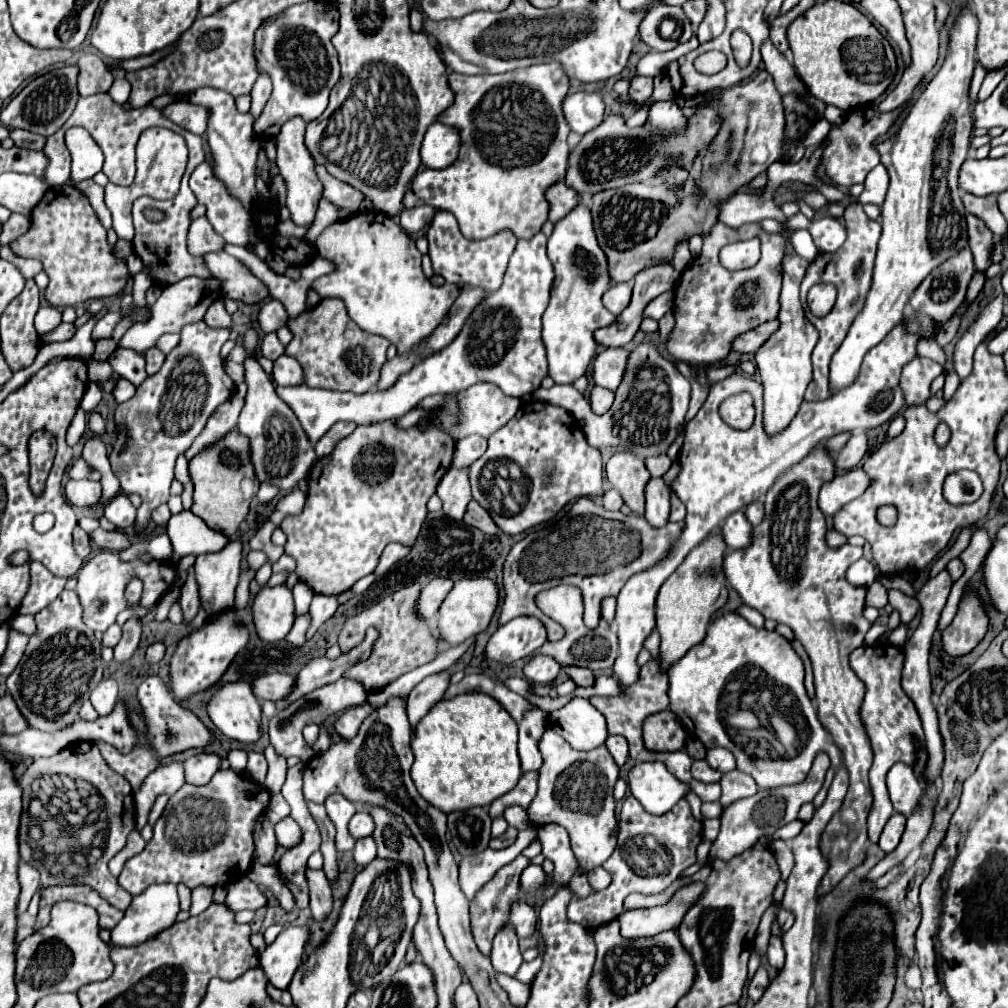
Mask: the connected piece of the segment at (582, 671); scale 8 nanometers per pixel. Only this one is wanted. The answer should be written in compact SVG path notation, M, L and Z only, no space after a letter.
M566 668L568 676L578 684L578 686L594 686L594 672L588 668Z

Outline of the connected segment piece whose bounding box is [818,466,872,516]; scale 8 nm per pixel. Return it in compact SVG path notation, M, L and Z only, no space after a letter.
M862 466L852 468L850 472L836 476L832 482L826 482L820 490L818 506L826 516L834 516L844 504L856 500L870 486L868 474L864 474Z

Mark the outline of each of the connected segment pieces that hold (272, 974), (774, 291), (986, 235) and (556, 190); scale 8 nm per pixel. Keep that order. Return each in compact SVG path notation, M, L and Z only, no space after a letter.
M288 926L280 936L260 954L260 966L266 972L268 982L276 988L288 988L294 972L302 964L302 954L310 942L308 926Z
M716 222L712 226L712 230L702 238L704 240L704 248L702 254L686 268L686 272L682 272L678 286L676 286L676 298L674 298L674 318L676 318L676 326L674 332L666 344L666 350L672 358L676 360L684 360L690 368L692 368L692 378L706 386L708 384L708 374L706 370L710 366L716 366L720 362L724 362L728 358L728 354L732 352L732 342L748 332L754 330L756 326L774 320L778 310L780 310L780 286L782 286L782 260L784 260L784 248L788 238L784 234L760 234L760 242L762 242L762 258L756 266L748 268L748 270L740 270L740 272L728 272L716 256L716 246L726 246L730 242L738 242L738 240L750 240L756 236L756 226L754 224L744 224L740 228L730 228L722 222Z
M968 214L968 242L974 254L974 264L976 270L986 272L986 268L992 264L990 262L990 250L994 244L994 234L988 230L984 220L980 220L974 214Z
M556 182L548 192L546 198L550 202L550 222L558 222L562 220L566 214L570 214L576 204L580 202L580 194L576 190L572 190L570 186L566 186L566 182Z

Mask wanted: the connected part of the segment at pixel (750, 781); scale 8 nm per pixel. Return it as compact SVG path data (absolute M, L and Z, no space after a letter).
M732 770L732 772L724 774L720 780L720 786L722 786L722 796L720 796L722 806L728 806L740 798L748 798L748 796L756 794L756 790L758 790L754 778L750 778L748 774L744 774L740 770Z

